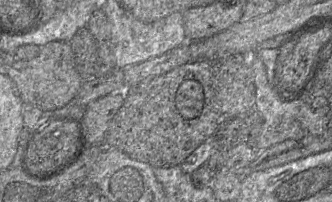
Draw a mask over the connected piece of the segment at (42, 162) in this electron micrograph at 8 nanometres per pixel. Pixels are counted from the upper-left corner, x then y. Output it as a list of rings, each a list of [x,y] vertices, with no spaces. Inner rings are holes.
[[[54,121],[34,138],[28,147],[24,165],[34,176],[51,176],[76,151],[77,127],[73,122]]]

